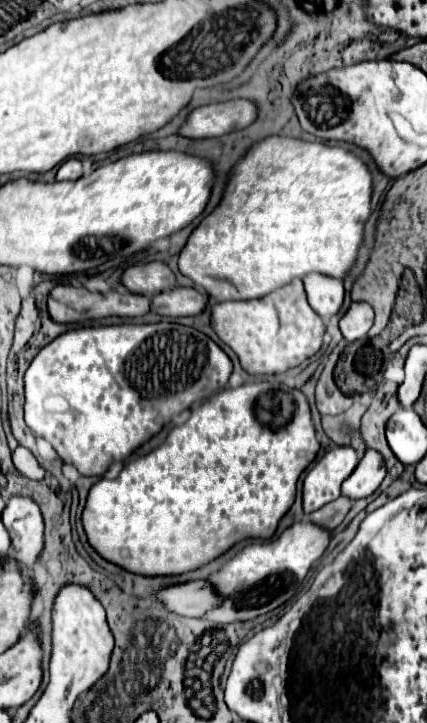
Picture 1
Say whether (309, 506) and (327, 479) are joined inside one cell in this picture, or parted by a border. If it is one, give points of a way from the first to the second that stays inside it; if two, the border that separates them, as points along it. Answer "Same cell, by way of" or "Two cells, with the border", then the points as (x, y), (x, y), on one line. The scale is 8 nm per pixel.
Same cell, by way of (309, 498), (315, 482)

